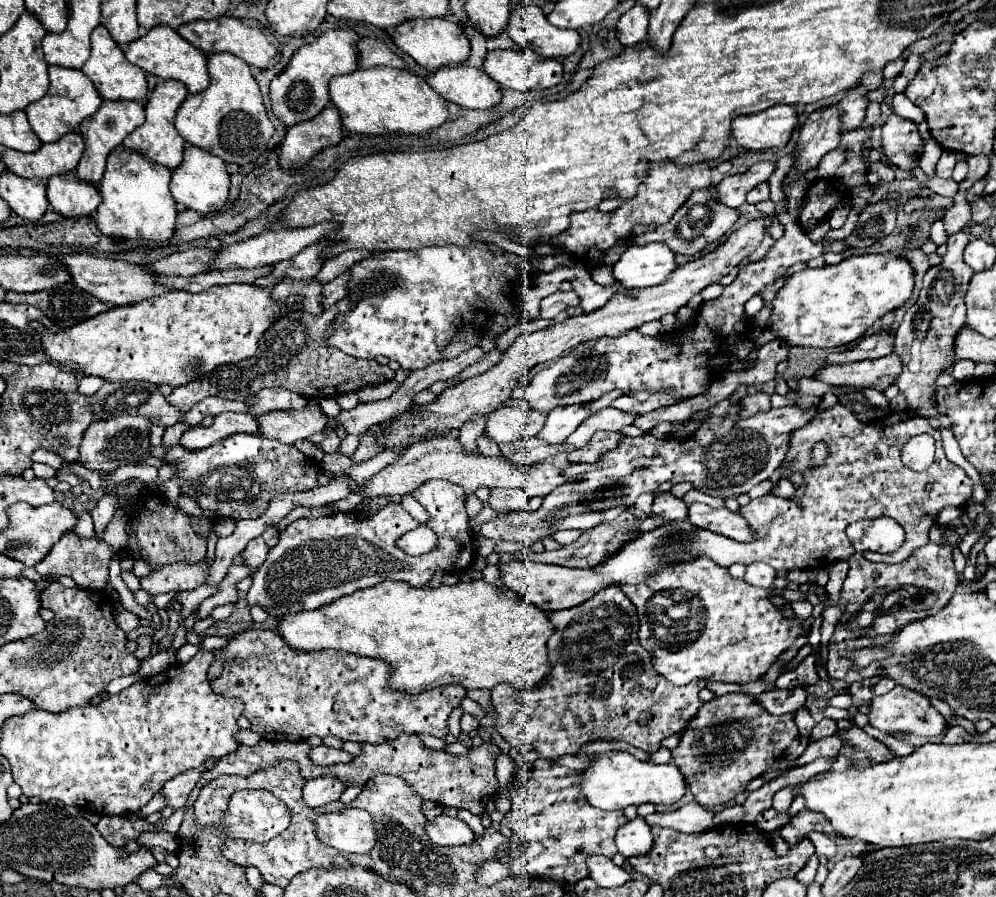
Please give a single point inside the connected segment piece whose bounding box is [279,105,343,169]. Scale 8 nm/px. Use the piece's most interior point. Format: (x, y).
(304, 140)

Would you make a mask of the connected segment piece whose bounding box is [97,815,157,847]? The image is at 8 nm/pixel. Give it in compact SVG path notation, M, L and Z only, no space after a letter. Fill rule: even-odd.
M103 815L97 823L97 829L103 833L105 841L111 841L113 847L123 847L129 839L137 841L143 831L157 831L157 825L149 825L141 819L123 819Z

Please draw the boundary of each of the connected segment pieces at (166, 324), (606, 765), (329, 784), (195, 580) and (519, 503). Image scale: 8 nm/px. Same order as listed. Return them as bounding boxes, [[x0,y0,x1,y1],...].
[[41,285,283,387],[581,751,687,811],[303,777,347,807],[141,563,209,595],[489,489,527,513]]

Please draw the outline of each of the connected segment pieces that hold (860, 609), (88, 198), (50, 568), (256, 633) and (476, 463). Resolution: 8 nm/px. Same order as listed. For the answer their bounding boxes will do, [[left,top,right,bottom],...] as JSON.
[[827,524,971,679],[47,173,101,219],[35,533,111,591],[211,629,465,743],[347,435,561,497]]

